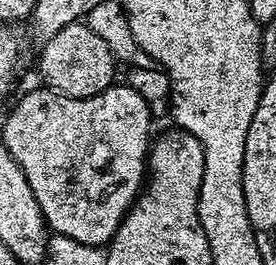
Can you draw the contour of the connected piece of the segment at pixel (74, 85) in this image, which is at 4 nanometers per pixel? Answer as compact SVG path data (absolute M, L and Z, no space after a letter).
M85 21L72 25L64 25L60 33L52 37L52 41L41 44L38 55L38 75L49 90L59 95L67 95L69 99L87 99L106 91L115 82L114 54L108 49L108 41L103 41Z

